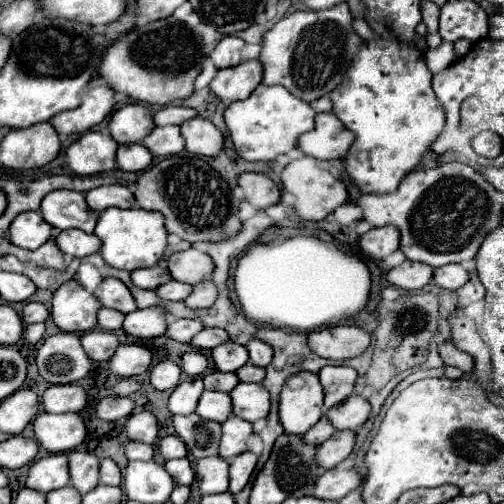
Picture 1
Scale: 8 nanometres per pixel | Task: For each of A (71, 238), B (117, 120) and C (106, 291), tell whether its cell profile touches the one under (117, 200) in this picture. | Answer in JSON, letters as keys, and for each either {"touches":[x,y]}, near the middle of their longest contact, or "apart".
{"A":"apart","B":"apart","C":"apart"}

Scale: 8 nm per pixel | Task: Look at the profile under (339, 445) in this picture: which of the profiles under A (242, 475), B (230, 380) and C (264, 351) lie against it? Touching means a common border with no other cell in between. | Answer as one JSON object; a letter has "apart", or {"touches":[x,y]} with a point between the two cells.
{"A":"apart","B":"apart","C":"apart"}

